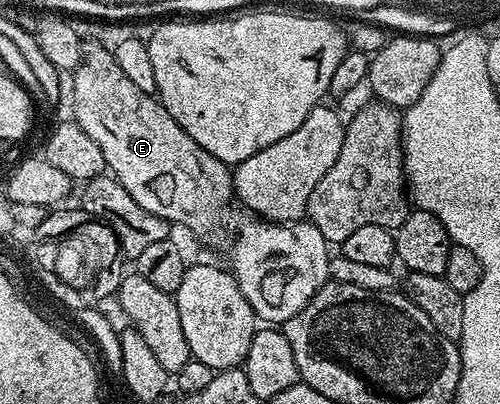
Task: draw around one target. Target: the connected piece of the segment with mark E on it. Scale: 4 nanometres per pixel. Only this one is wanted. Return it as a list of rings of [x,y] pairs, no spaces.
[[[105,46],[84,47],[81,62],[72,71],[73,77],[73,114],[77,126],[99,144],[99,152],[103,152],[106,167],[115,175],[117,182],[131,192],[135,204],[139,208],[147,208],[147,212],[155,212],[155,216],[163,216],[171,224],[177,222],[186,226],[201,242],[206,242],[215,249],[225,249],[229,253],[228,269],[239,284],[243,296],[247,296],[247,304],[251,304],[258,319],[265,324],[284,324],[291,320],[305,307],[330,281],[329,260],[330,243],[325,241],[323,232],[315,228],[307,220],[286,224],[284,222],[266,222],[257,217],[252,210],[235,201],[233,188],[233,170],[218,158],[213,158],[163,108],[163,104],[154,95],[143,92],[128,76],[123,76],[123,68],[115,64],[112,49]]]

